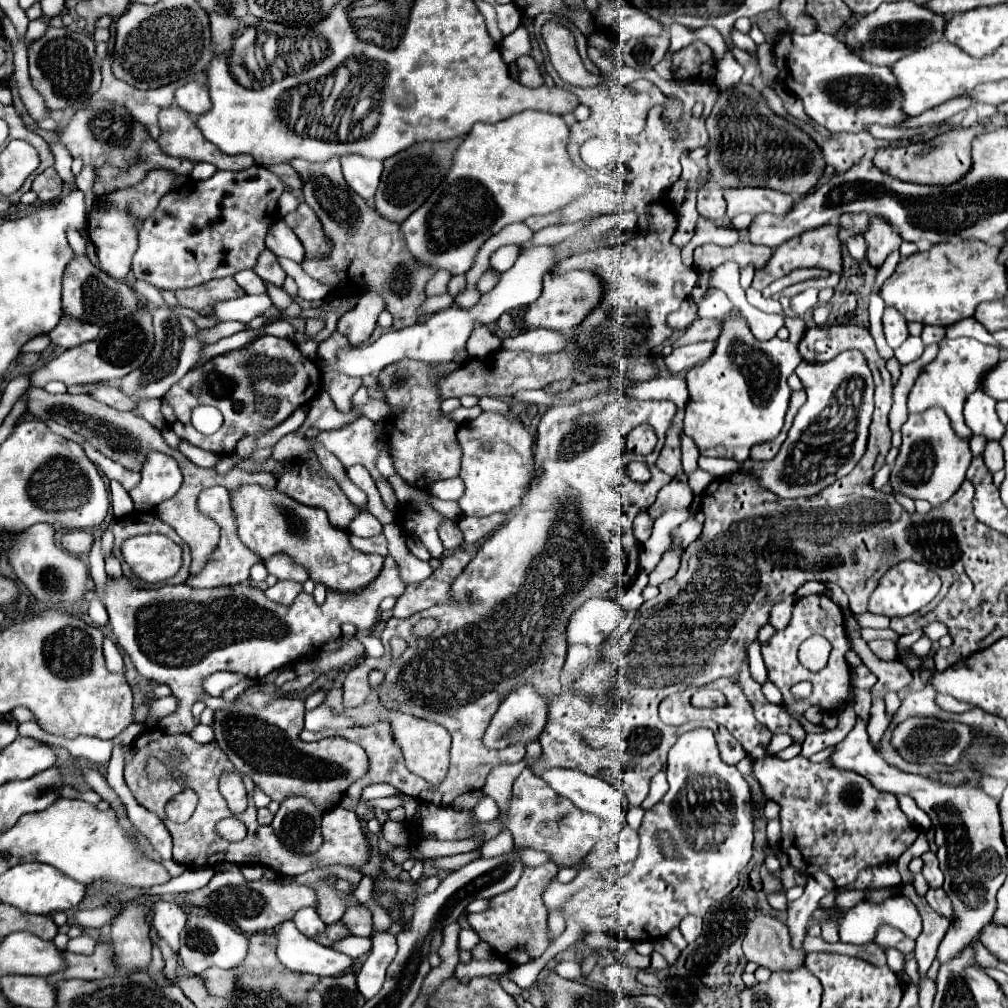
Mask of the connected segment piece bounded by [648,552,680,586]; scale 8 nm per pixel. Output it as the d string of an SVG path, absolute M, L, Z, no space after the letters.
M680 552L678 554L664 554L662 556L662 560L658 562L658 566L648 574L648 582L652 584L652 586L658 586L658 584L662 584L662 582L666 582L666 580L670 580L676 572L678 572L678 566L680 566Z

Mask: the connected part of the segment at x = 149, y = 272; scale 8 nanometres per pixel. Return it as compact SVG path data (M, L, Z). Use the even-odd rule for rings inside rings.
M252 166L252 168L242 170L242 172L216 172L212 178L208 178L208 180L204 180L204 182L194 182L194 180L190 180L190 182L186 182L182 188L168 192L164 198L160 198L156 210L142 222L142 228L140 228L140 246L138 246L138 250L136 250L134 258L132 258L132 272L134 272L134 276L140 278L140 280L146 280L146 282L150 282L150 284L154 284L158 290L172 290L172 292L176 292L176 290L180 290L180 288L194 288L194 286L204 284L204 282L208 282L208 280L234 276L234 274L240 272L240 270L254 268L254 264L256 264L256 260L258 260L258 254L266 248L266 246L264 246L266 232L268 232L268 228L272 226L272 222L276 222L276 220L270 220L270 218L276 214L278 198L280 198L280 194L282 194L284 190L286 190L286 186L284 186L284 182L282 182L276 174L272 174L272 172L270 172L268 168L264 168L264 166Z

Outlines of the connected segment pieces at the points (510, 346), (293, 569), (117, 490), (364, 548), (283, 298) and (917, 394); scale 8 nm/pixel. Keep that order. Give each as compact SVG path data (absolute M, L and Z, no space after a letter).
M532 329L503 340L500 350L528 350L528 352L558 352L566 346L566 338L560 332Z
M274 554L270 560L264 562L266 570L274 574L278 580L296 580L296 582L306 582L308 570L296 564L288 554Z
M116 480L110 482L110 496L112 496L112 508L114 508L116 518L122 518L122 516L134 512L134 504L120 482L116 482Z
M352 534L350 544L360 552L374 552L374 554L380 554L380 556L388 556L388 542L386 542L384 534L370 536L370 538L358 538L358 536Z
M274 286L274 306L276 306L280 312L284 312L290 304L292 304L292 298L286 296L286 294L282 292L282 288L276 288L276 286Z
M944 338L938 342L938 354L936 358L926 364L922 368L922 372L918 374L910 394L908 394L908 412L916 414L922 412L926 408L942 408L948 418L952 420L952 426L956 430L956 434L960 436L972 436L972 432L968 430L968 426L964 424L964 416L962 416L962 406L966 402L966 398L980 388L984 376L988 374L988 370L992 370L1000 360L998 350L994 350L994 346L986 346L980 344L974 338Z

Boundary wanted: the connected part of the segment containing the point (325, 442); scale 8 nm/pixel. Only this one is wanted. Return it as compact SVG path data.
M358 418L350 426L344 426L340 430L320 432L316 440L328 450L334 450L334 452L338 450L336 456L344 464L344 468L362 464L368 468L374 480L384 480L384 476L376 468L380 448L378 448L378 438L376 438L372 420Z

